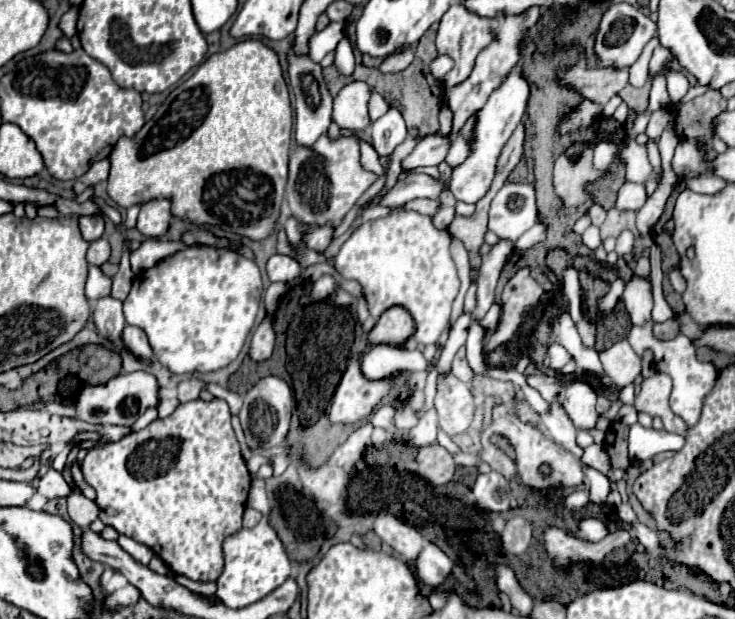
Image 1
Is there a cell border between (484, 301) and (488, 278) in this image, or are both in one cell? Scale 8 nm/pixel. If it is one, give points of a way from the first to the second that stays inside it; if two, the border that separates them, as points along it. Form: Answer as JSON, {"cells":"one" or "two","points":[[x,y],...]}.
{"cells":"one","points":[[483,290]]}

